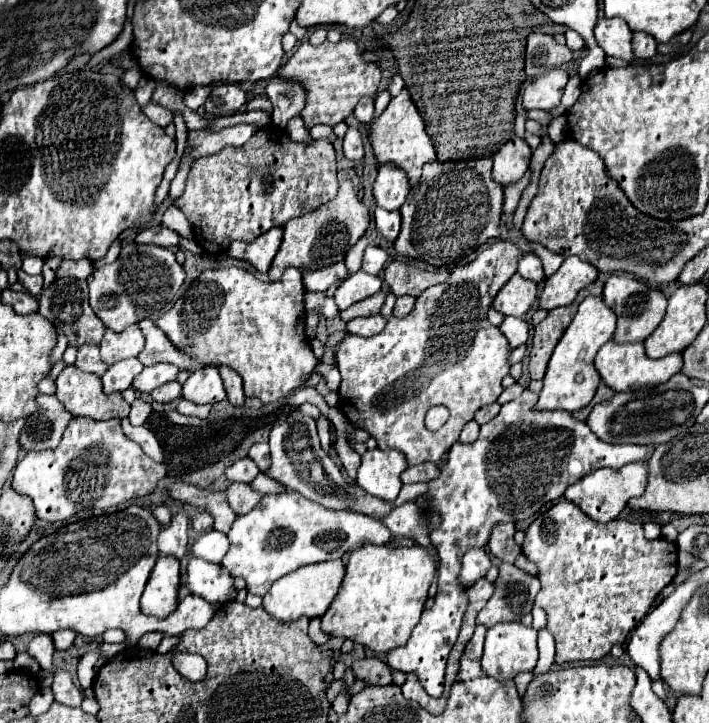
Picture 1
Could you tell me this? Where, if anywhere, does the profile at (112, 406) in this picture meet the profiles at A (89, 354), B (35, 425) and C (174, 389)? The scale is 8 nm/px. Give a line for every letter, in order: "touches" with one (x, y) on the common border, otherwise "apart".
A: touches (86, 371)
B: touches (64, 405)
C: apart

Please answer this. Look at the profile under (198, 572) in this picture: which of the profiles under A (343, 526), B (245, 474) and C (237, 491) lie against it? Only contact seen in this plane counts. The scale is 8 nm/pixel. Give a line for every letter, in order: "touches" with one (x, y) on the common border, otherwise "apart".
A: touches (226, 571)
B: apart
C: apart

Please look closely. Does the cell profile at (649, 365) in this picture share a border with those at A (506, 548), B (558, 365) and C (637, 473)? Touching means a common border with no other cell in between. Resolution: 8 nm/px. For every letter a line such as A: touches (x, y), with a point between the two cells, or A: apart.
A: apart
B: touches (595, 357)
C: apart

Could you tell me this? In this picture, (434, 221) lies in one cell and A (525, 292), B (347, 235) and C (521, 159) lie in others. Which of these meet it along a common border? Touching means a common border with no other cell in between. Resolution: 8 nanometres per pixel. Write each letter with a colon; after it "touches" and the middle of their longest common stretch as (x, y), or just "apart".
A: apart
B: apart
C: touches (492, 174)

